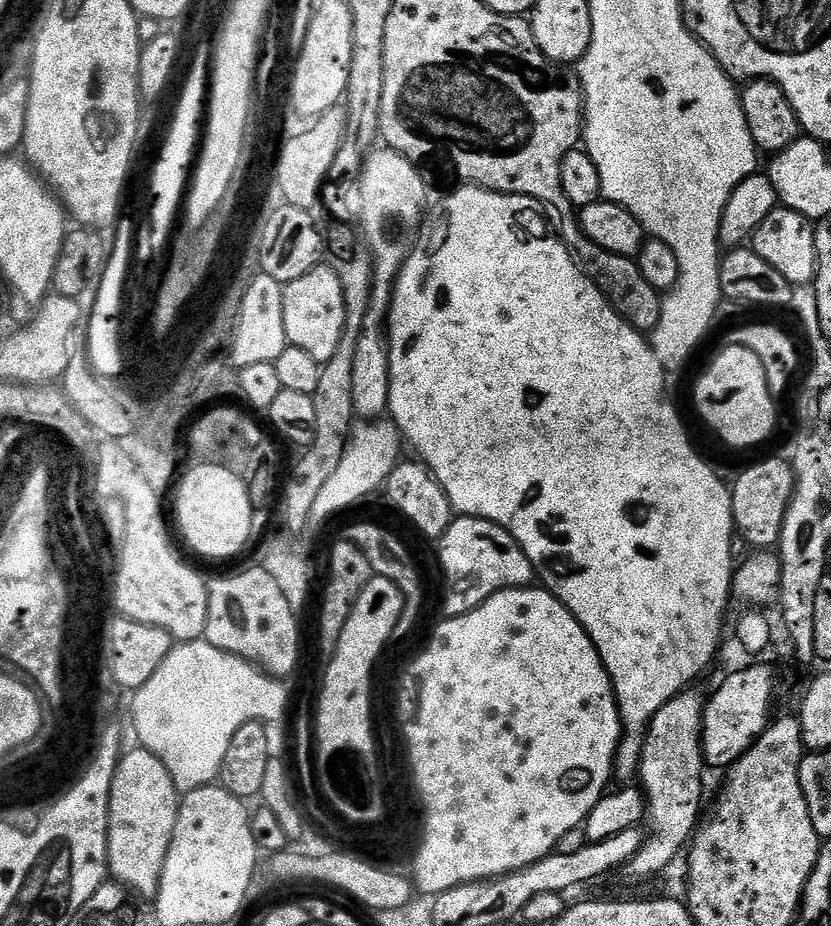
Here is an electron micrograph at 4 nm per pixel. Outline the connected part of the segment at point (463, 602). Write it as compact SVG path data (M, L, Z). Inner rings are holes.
M457 515L440 537L438 547L444 567L445 617L466 614L502 590L527 588L537 579L536 570L519 542L492 520Z

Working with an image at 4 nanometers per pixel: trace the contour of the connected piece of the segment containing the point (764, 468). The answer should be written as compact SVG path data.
M760 460L752 464L731 485L732 518L735 527L753 544L753 549L768 550L780 543L780 531L788 503L796 490L796 474L784 460Z

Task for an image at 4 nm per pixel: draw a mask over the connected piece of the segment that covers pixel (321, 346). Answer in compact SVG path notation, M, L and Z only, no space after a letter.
M317 266L310 274L302 274L302 278L284 285L282 314L291 347L306 350L320 365L334 358L344 333L344 295L335 270L331 266Z

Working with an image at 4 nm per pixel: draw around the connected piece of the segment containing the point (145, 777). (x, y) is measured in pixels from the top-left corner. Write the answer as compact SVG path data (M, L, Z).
M136 746L133 752L125 751L120 757L120 765L116 767L112 779L108 803L108 871L133 893L141 892L148 898L155 897L179 809L178 789L164 763L143 746Z

